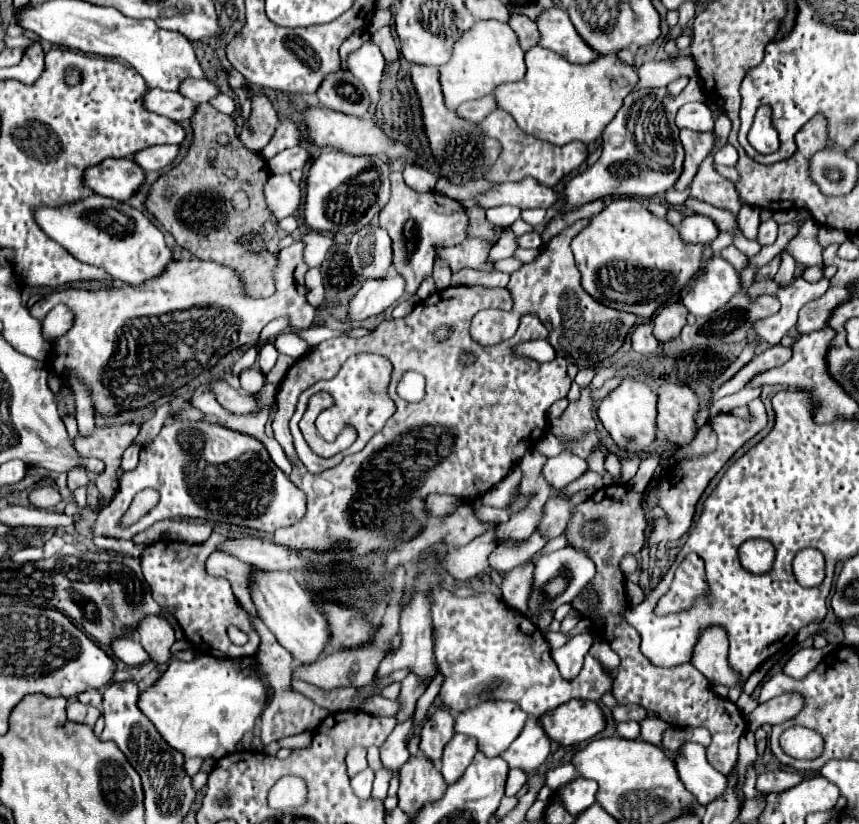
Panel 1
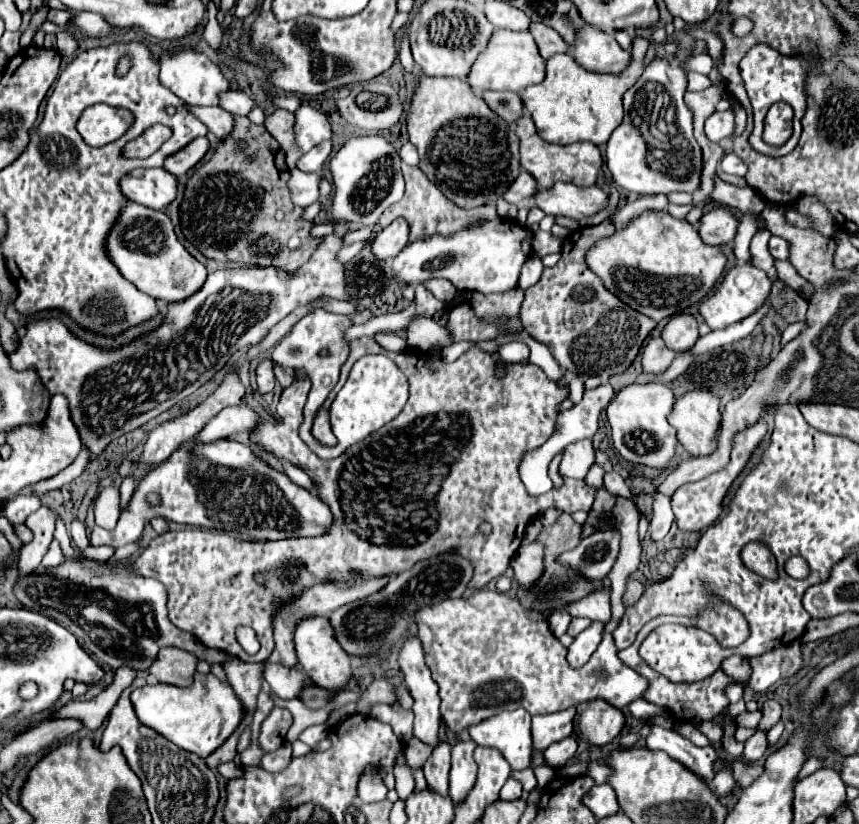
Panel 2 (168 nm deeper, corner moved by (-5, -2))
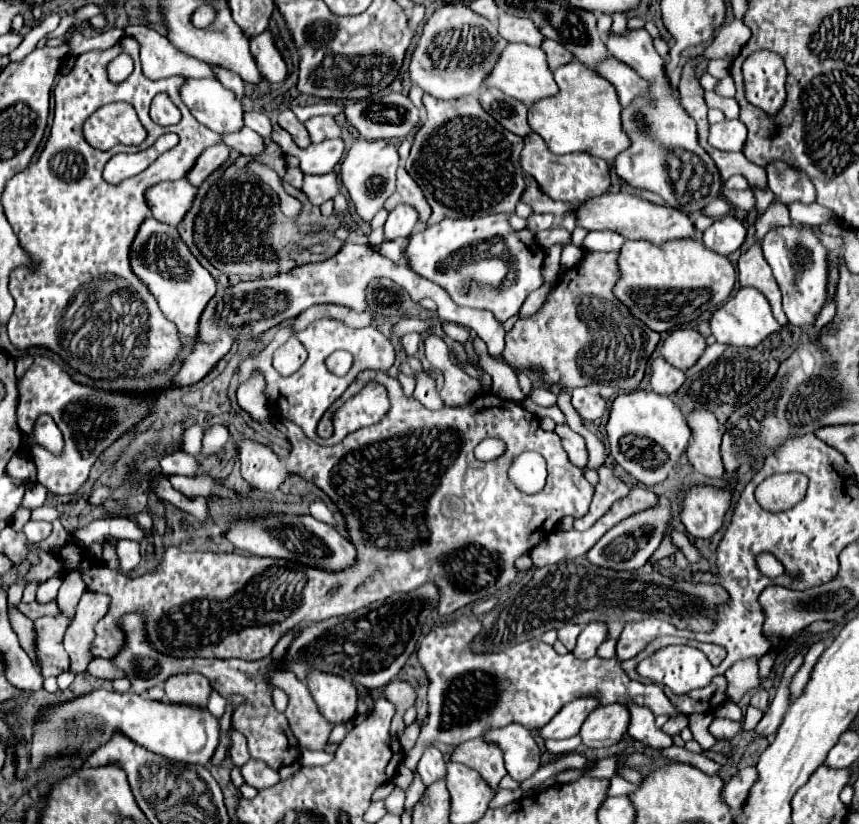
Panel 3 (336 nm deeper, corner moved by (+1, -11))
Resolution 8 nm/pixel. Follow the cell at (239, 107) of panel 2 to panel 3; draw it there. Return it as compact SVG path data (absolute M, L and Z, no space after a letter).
M245 111L245 113L243 113L243 123L245 123L245 127L253 129L253 131L259 133L261 137L269 137L269 135L271 135L271 123L269 123L269 119L267 119L263 113Z

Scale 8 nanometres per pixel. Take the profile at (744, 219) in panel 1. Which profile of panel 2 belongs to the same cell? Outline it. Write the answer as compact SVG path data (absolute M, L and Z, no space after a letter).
M759 230L759 232L753 236L751 248L749 248L749 250L751 250L751 264L753 264L755 268L765 270L767 276L769 276L769 280L771 280L773 284L777 284L777 282L779 282L779 276L777 276L777 270L775 270L775 260L773 260L773 256L771 256L769 250L767 250L769 238L771 238L769 230Z

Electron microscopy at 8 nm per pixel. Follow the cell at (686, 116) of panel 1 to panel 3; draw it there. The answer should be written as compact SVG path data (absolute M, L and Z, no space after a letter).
M725 119L709 129L709 143L721 151L741 151L747 137L747 127L739 119Z

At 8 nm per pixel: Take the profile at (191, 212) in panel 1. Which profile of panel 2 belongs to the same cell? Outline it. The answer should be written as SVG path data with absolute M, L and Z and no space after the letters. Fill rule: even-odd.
M235 116L235 134L233 138L227 138L215 152L215 156L195 170L191 180L185 188L185 198L181 204L181 224L183 234L191 244L197 244L197 248L211 260L221 262L243 262L243 264L255 264L255 266L275 266L283 270L295 270L301 264L309 260L313 252L305 252L309 248L317 248L323 238L311 238L309 234L309 222L301 218L303 208L293 206L287 180L289 180L289 168L285 164L285 152L279 144L275 144L275 138L259 124L253 124L249 118ZM253 156L253 162L247 162L247 158ZM275 160L281 160L281 168ZM267 178L271 182L271 192L265 192L261 188L261 180ZM297 234L303 244L299 250L289 250L287 240L289 236Z

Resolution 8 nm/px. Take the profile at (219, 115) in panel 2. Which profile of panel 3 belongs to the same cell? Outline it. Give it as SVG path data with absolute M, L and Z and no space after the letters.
M243 127L235 133L223 135L223 143L227 143L227 147L239 151L241 155L257 157L263 153L263 137L251 129L247 129L247 127Z

